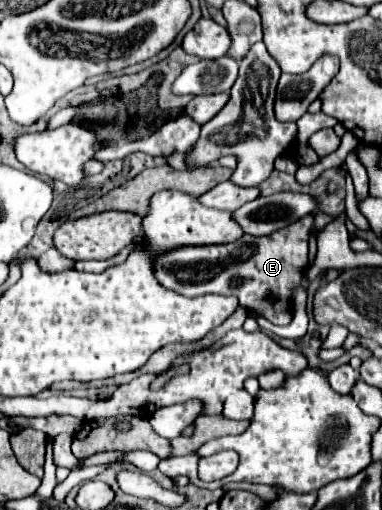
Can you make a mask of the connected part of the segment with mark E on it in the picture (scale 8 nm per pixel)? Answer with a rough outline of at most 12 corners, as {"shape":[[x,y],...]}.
{"shape":[[317,212],[269,236],[179,248],[155,264],[183,296],[233,294],[291,322]]}

